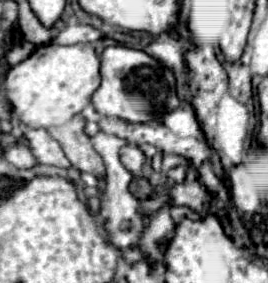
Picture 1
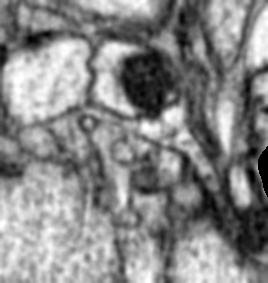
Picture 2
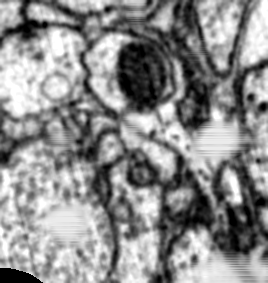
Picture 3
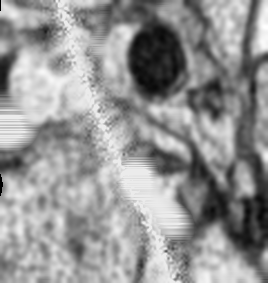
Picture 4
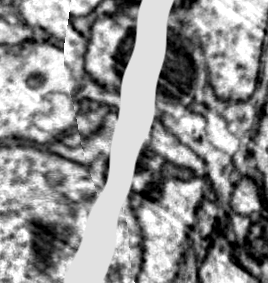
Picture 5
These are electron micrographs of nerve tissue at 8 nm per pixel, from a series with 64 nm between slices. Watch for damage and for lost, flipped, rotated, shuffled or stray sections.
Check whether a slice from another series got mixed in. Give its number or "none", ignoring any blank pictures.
none

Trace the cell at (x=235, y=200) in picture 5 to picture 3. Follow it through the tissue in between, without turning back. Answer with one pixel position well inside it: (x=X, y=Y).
(x=230, y=187)

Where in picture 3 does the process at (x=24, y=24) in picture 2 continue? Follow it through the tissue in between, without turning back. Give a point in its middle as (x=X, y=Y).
(x=35, y=13)

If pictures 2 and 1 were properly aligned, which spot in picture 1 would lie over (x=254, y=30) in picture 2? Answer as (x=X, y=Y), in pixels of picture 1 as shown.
(x=259, y=37)

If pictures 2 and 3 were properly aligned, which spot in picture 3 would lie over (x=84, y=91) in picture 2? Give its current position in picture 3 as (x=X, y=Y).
(x=78, y=84)

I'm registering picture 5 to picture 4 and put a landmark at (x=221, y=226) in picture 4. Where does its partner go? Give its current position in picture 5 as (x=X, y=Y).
(x=225, y=237)

